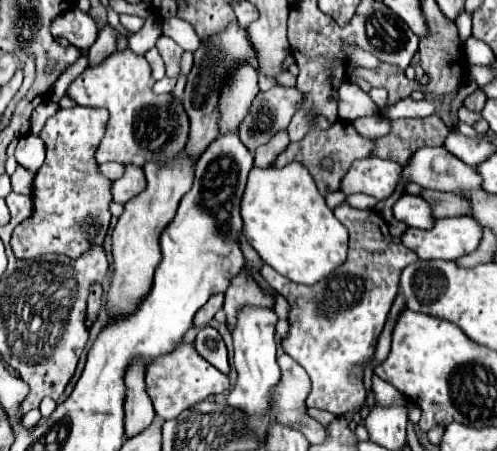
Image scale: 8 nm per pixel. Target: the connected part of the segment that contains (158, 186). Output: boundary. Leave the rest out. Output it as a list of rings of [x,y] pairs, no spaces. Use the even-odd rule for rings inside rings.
[[[180,150],[174,158],[144,164],[148,182],[146,190],[124,204],[124,212],[112,232],[114,276],[108,290],[108,314],[114,314],[114,310],[126,310],[134,298],[146,294],[146,286],[150,286],[150,278],[154,276],[154,266],[158,266],[158,258],[162,258],[162,254],[158,254],[158,234],[162,232],[162,226],[174,218],[182,196],[194,182],[194,172],[196,160],[186,150]]]

